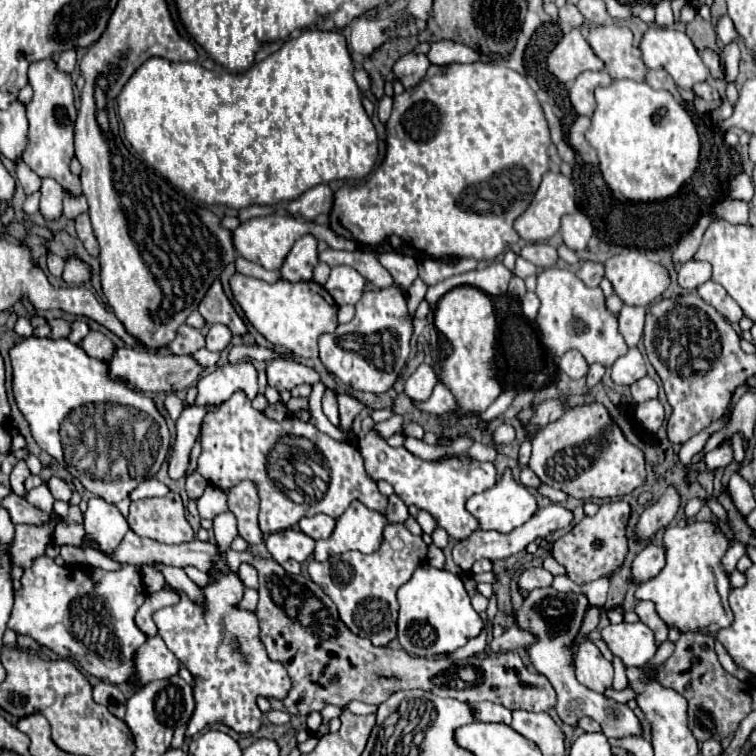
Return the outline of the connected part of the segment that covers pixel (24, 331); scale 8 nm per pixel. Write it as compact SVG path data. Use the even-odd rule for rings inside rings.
M20 317L20 319L16 321L14 331L16 331L18 335L22 335L22 337L34 335L34 327L32 327L32 323L30 323L30 317Z

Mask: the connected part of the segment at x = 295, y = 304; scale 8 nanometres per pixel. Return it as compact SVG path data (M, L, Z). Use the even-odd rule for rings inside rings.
M236 273L230 279L230 287L234 299L242 307L246 319L256 327L256 331L264 335L270 343L280 345L298 357L318 357L318 337L338 327L338 305L334 303L330 293L316 281L266 283Z

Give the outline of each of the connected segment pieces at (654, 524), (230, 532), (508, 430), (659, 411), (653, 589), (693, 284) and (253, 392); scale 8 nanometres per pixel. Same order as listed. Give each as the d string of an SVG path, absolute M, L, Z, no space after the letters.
M668 487L666 493L654 505L646 507L646 511L640 515L636 529L634 529L636 541L648 541L652 539L652 535L658 533L658 529L668 527L678 507L680 507L680 497L674 487Z
M230 511L214 517L214 537L218 543L218 551L226 551L226 547L230 547L236 535L238 535L236 517Z
M500 425L494 433L494 439L496 439L496 443L510 443L514 439L514 435L516 435L516 431L512 425Z
M650 399L650 401L644 401L644 403L636 405L634 417L646 431L654 433L654 431L660 429L660 425L664 421L664 409L662 409L658 399Z
M692 523L688 527L668 527L664 533L666 567L650 581L640 585L640 599L656 603L660 619L680 633L714 635L734 621L728 593L730 581L722 571L720 559L728 549L728 539L712 523Z
M688 261L680 267L678 271L678 285L682 289L698 289L702 283L706 283L712 275L712 267L710 263L702 263L702 261Z
M250 361L242 363L226 363L216 371L204 375L198 381L198 399L196 405L204 403L224 403L234 395L234 391L244 391L248 399L258 395L256 369Z

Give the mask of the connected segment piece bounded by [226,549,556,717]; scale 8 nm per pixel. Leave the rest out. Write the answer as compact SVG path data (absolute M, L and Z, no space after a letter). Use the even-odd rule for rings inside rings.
M228 549L226 559L228 559L230 571L238 571L238 565L242 561L248 561L258 569L258 575L260 575L258 593L260 597L268 597L268 603L258 603L258 609L256 609L256 615L260 621L260 635L266 645L268 657L284 663L292 679L292 691L282 701L290 715L306 717L310 711L322 711L326 705L346 707L350 701L380 705L382 701L388 699L390 693L400 691L400 689L422 689L438 697L452 697L452 699L462 699L462 701L492 701L492 703L504 705L510 711L514 709L548 711L550 707L556 705L556 691L550 685L550 681L540 673L530 673L524 667L522 659L512 651L498 653L486 659L480 659L474 655L468 659L422 659L422 657L412 657L402 649L394 651L390 647L374 647L370 639L354 635L340 621L336 605L312 579L302 577L302 575L290 575L276 561L256 559L248 551L236 553Z

